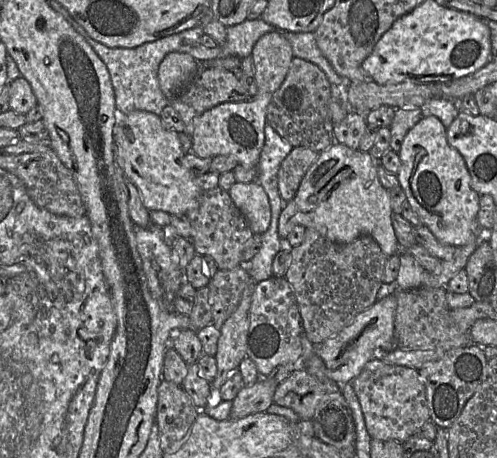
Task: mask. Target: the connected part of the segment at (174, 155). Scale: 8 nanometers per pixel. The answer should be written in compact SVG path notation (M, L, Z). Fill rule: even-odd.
M135 110L117 118L114 127L114 158L124 176L139 191L143 205L149 210L169 214L186 214L198 207L203 191L184 166L184 151L178 132L166 128L159 115Z

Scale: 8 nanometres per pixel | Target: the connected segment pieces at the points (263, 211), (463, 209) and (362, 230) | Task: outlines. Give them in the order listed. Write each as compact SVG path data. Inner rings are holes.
M254 180L250 183L235 182L228 193L247 219L254 234L263 234L271 222L271 206L267 193L261 184Z
M435 116L421 118L406 134L398 152L401 167L397 173L399 185L404 190L407 202L433 235L443 244L460 247L472 240L475 220L479 211L480 195L471 187L471 176L461 154L447 141L447 128Z
M339 143L320 152L303 177L295 197L286 202L279 216L279 236L286 238L296 225L315 229L338 244L369 235L387 256L398 254L400 245L392 224L390 193L379 180L376 160L368 152Z

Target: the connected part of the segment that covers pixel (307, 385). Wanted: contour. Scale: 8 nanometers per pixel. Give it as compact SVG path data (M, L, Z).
M304 368L294 370L279 383L273 403L292 409L303 421L312 421L325 392L319 382Z

